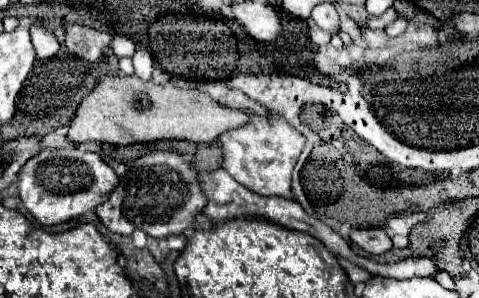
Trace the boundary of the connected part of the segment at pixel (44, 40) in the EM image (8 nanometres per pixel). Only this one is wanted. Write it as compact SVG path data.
M32 24L32 26L30 26L30 38L32 38L36 55L41 60L56 56L60 50L61 45L60 42L56 40L54 32L46 30L46 28L40 26L40 24Z

